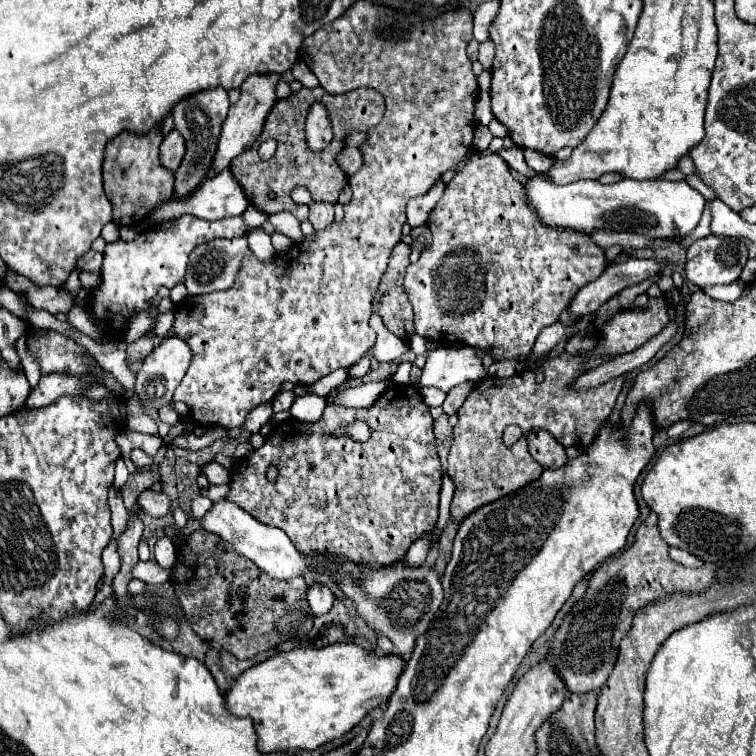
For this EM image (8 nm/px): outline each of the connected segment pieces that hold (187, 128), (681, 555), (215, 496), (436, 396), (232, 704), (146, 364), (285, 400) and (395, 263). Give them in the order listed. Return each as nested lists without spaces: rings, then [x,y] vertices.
[[[221,86],[195,92],[193,96],[187,96],[185,100],[179,100],[177,106],[173,106],[171,114],[175,120],[175,128],[181,132],[181,136],[187,142],[185,158],[175,172],[175,198],[183,198],[191,194],[201,184],[201,180],[209,174],[217,140],[219,140],[219,132],[221,132],[221,124],[227,116],[227,110],[229,110],[229,98],[227,98],[227,90]]]
[[[671,548],[671,550],[669,550],[669,556],[671,556],[675,562],[683,564],[683,566],[693,566],[693,568],[703,566],[703,562],[701,562],[699,558],[695,558],[693,554],[689,554],[689,552],[681,550],[681,548]]]
[[[209,484],[207,488],[203,488],[203,490],[201,490],[201,494],[203,494],[203,496],[207,496],[207,498],[211,498],[213,502],[217,502],[217,500],[225,498],[225,496],[227,496],[227,492],[229,492],[229,486],[227,486],[227,484],[221,484],[221,486],[217,486],[217,484]]]
[[[421,388],[421,394],[423,394],[423,400],[427,406],[441,406],[445,400],[445,394],[435,388]]]
[[[355,644],[297,648],[245,670],[223,700],[231,716],[253,720],[261,754],[315,750],[349,732],[367,712],[385,702],[401,672],[403,660],[397,654],[373,654]]]
[[[167,338],[163,340],[141,364],[139,372],[137,372],[137,382],[135,382],[135,394],[137,398],[141,400],[141,404],[147,408],[147,410],[157,410],[165,404],[169,404],[173,400],[173,392],[175,388],[179,386],[179,382],[183,380],[185,376],[185,370],[189,366],[189,360],[191,360],[191,350],[189,346],[179,340],[179,338]]]
[[[292,390],[279,392],[272,400],[273,412],[278,413],[289,409],[295,398],[296,395]]]
[[[399,242],[393,248],[387,270],[373,296],[373,312],[383,318],[387,330],[391,330],[395,336],[403,340],[415,332],[413,308],[403,290],[403,276],[405,276],[405,268],[409,266],[409,254],[411,248],[405,242]]]

